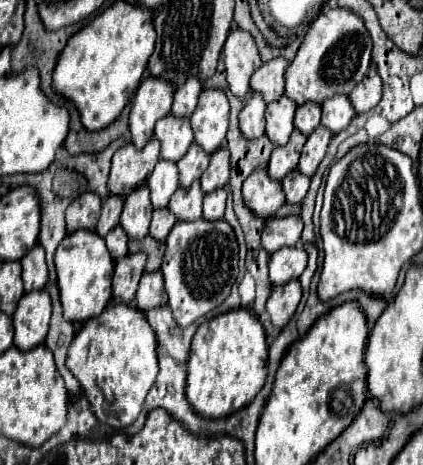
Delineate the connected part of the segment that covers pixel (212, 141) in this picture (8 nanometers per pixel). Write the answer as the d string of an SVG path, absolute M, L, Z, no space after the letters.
M205 89L189 121L195 133L195 143L205 153L215 153L225 139L225 129L229 125L229 101L225 91Z

